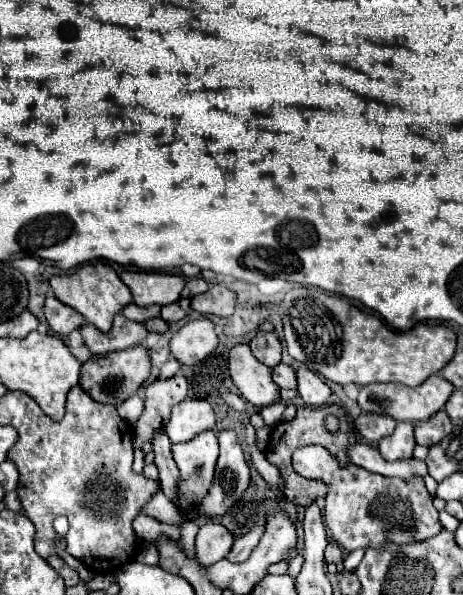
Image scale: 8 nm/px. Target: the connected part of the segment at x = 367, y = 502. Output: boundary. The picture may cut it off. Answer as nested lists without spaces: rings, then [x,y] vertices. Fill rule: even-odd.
[[[323,446],[299,448],[293,454],[293,470],[305,478],[321,478],[329,484],[329,492],[325,496],[325,526],[329,530],[329,536],[345,550],[367,548],[367,546],[377,548],[377,546],[383,546],[387,540],[397,542],[397,544],[399,542],[407,544],[409,540],[427,540],[427,538],[435,536],[437,532],[441,532],[441,528],[443,528],[439,522],[439,514],[433,506],[433,498],[423,484],[423,478],[403,482],[397,478],[385,478],[381,474],[367,472],[355,464],[341,468],[337,464],[337,458],[333,458]]]

